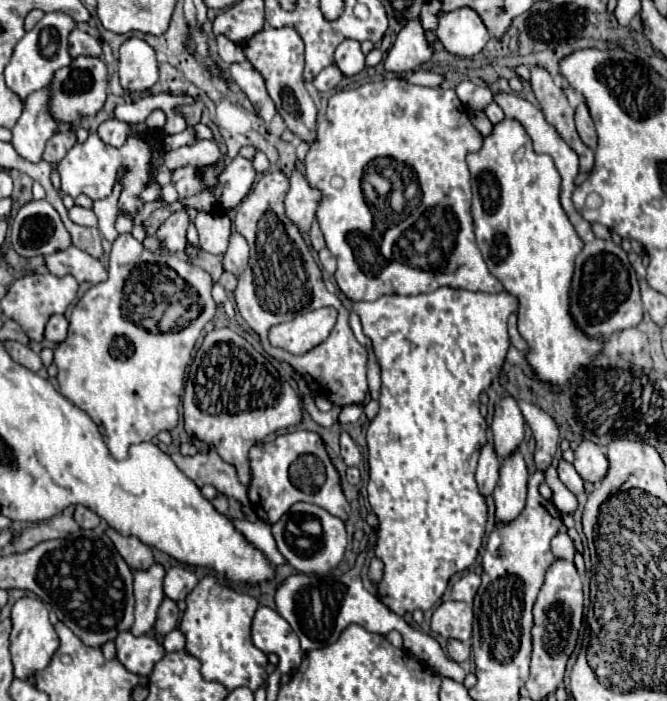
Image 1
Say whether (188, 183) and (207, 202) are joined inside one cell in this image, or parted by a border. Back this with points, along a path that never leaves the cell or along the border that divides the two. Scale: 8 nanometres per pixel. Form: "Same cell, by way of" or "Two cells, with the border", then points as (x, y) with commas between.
Two cells, with the border (180, 199), (186, 199), (187, 197), (199, 195), (199, 193), (201, 193), (201, 191), (203, 191), (204, 188)

